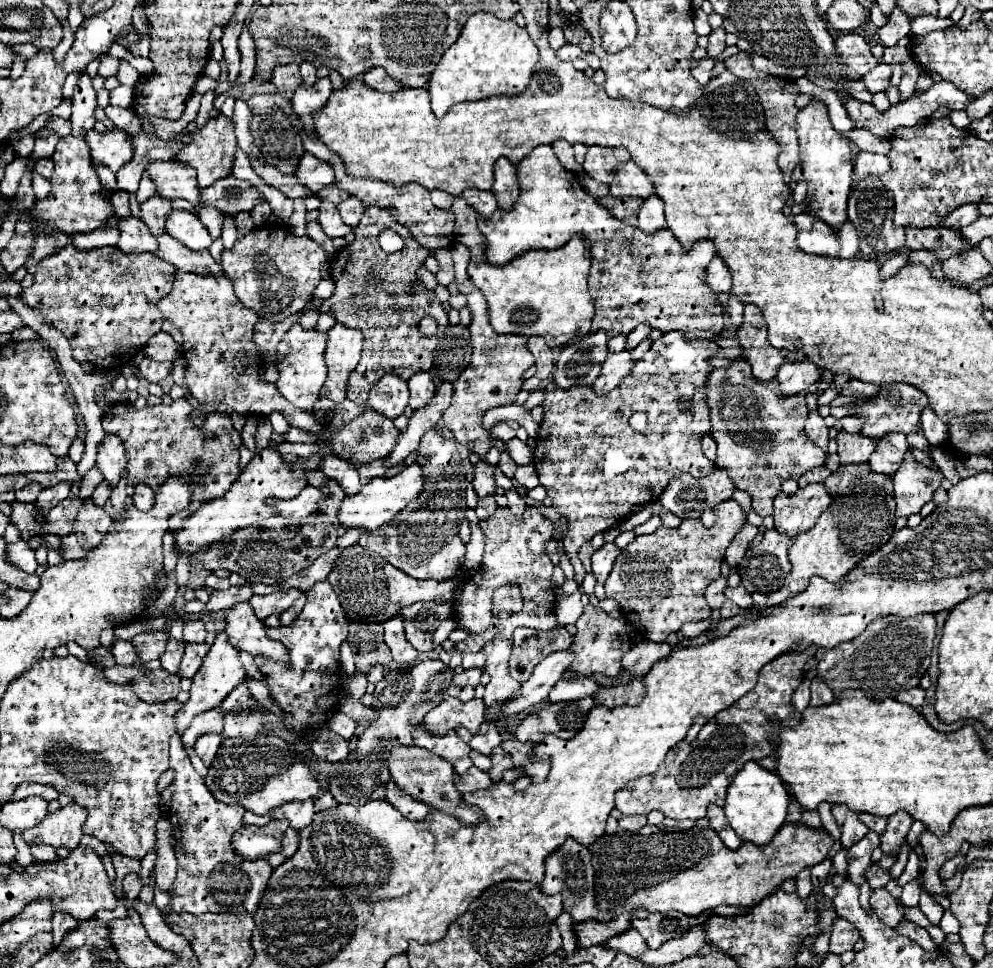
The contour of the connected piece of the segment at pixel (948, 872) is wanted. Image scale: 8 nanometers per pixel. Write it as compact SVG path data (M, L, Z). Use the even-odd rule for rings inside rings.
M963 844L961 850L957 852L957 856L951 858L951 860L947 860L947 862L941 866L941 870L939 870L939 878L941 878L941 880L947 880L947 878L951 878L951 876L957 872L957 866L963 862L967 850L969 850L969 844Z

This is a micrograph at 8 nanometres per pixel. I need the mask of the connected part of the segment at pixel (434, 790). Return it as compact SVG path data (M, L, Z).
M393 746L389 752L389 770L391 770L391 778L397 782L397 786L401 790L405 790L409 796L413 796L415 800L421 800L427 806L441 810L445 814L451 814L457 820L461 820L463 824L475 824L475 822L483 820L481 810L475 810L475 806L469 806L461 800L461 794L455 790L455 784L453 784L455 770L441 756L437 756L425 748L419 748L419 746L409 746L409 748Z

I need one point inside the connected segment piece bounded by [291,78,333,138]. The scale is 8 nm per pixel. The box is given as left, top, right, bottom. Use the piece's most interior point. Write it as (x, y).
(306, 100)

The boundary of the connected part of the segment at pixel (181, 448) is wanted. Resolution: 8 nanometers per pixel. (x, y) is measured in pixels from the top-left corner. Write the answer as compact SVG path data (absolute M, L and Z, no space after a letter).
M179 398L171 406L159 404L159 406L143 406L141 410L135 410L131 404L113 404L113 408L103 418L103 428L107 434L119 434L119 438L125 444L127 452L127 470L129 470L129 484L147 484L153 490L159 488L159 482L167 478L167 474L187 474L191 466L195 466L195 460L199 458L211 474L207 474L207 482L195 490L195 502L191 504L191 510L183 510L183 514L175 514L171 518L169 528L171 532L179 530L183 518L195 512L195 506L201 506L207 502L207 498L215 498L219 494L225 494L239 476L239 444L241 438L231 426L229 414L209 414L201 426L195 426L189 420L189 412L193 412L193 406Z

